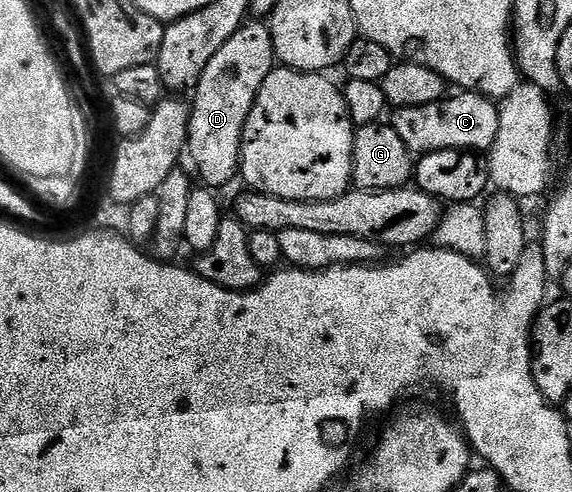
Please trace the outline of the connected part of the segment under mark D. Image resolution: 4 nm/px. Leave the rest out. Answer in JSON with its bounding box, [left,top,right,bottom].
[188,19,276,186]

